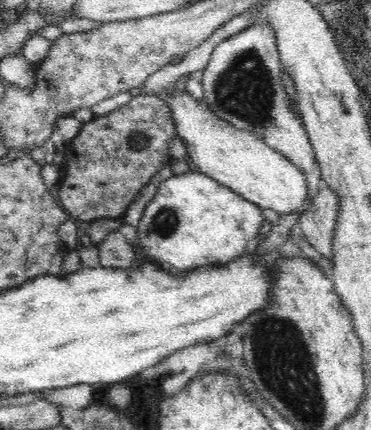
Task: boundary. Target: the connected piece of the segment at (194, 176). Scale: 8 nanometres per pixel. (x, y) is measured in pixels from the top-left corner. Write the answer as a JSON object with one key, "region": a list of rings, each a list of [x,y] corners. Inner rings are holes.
{"region":[[[191,170],[185,174],[174,174],[159,185],[154,199],[146,205],[138,224],[139,247],[155,258],[159,266],[173,266],[175,270],[171,271],[179,276],[205,266],[223,266],[252,250],[265,220],[261,211],[256,204],[206,174]]]}

